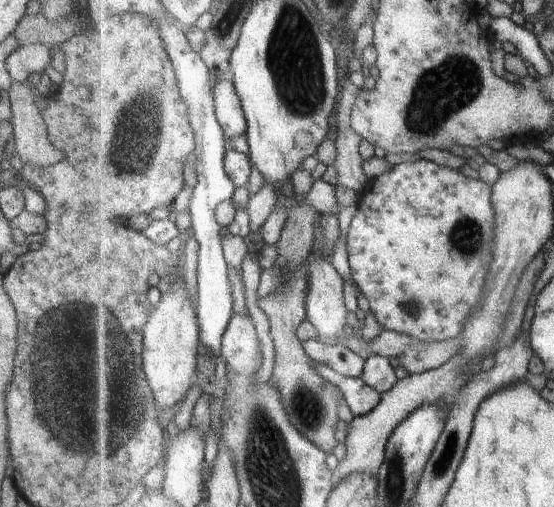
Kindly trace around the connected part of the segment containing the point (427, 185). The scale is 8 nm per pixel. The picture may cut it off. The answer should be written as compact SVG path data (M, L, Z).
M416 160L393 166L386 173L378 176L370 191L359 195L358 209L349 231L349 258L352 275L359 285L358 289L364 292L376 313L380 325L385 330L394 330L422 341L450 341L461 337L466 329L466 323L474 315L474 311L482 304L485 297L486 283L490 279L494 263L494 245L497 240L497 209L494 207L494 190L491 185L481 178L468 177L461 169L451 169L438 165L434 161Z

